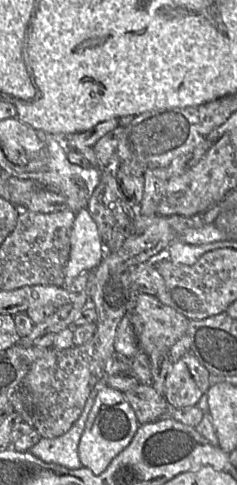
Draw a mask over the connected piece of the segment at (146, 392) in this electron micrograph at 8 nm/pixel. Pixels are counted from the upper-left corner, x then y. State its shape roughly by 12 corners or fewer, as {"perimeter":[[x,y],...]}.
{"perimeter":[[151,385],[124,393],[139,424],[168,416],[168,403]]}

